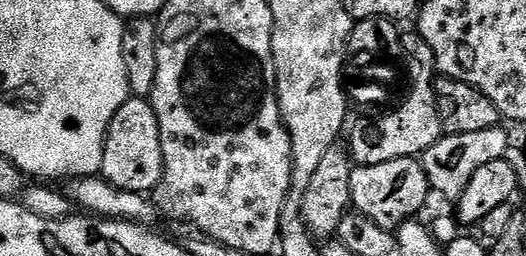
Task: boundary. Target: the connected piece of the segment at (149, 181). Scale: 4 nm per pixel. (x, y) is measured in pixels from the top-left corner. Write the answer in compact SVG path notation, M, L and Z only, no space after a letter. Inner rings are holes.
M128 98L113 118L105 138L102 179L130 192L154 193L163 177L161 126L150 99Z

